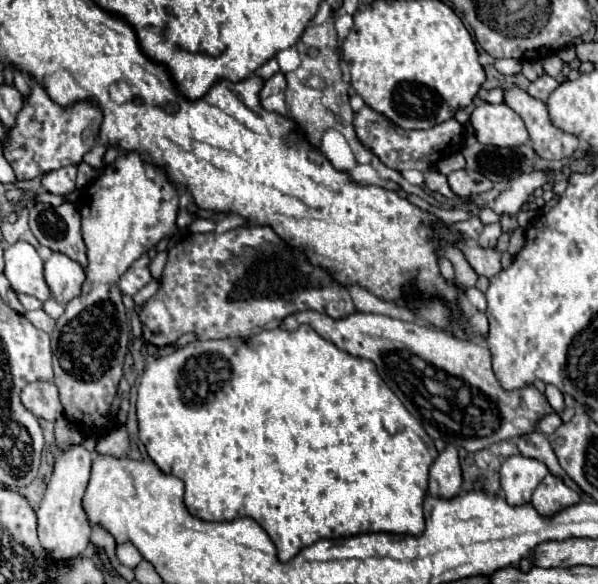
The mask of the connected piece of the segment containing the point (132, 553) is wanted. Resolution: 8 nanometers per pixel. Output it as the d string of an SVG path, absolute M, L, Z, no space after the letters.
M131 542L117 544L115 554L117 554L117 560L119 560L123 566L127 566L127 568L135 568L135 566L143 560L143 556L139 554L139 550L137 550Z

